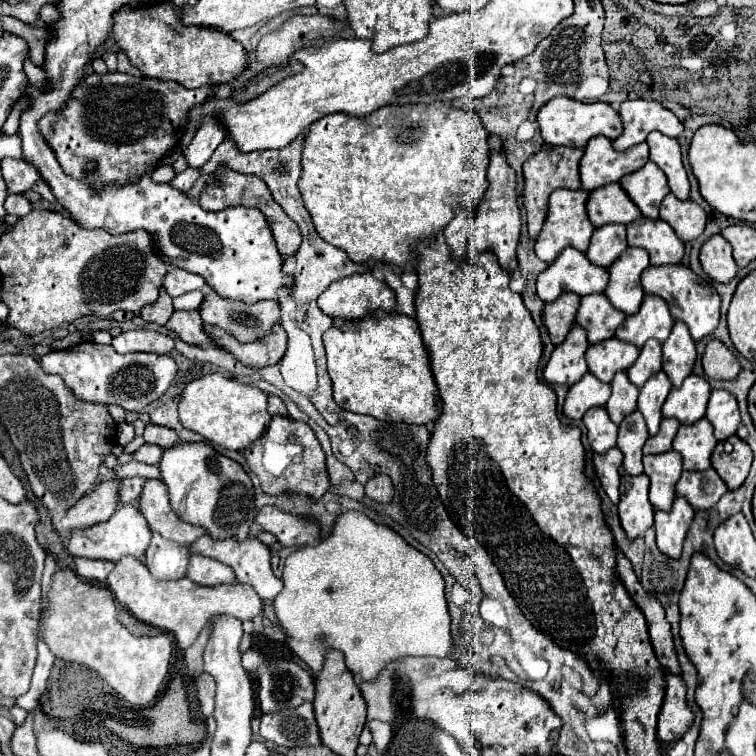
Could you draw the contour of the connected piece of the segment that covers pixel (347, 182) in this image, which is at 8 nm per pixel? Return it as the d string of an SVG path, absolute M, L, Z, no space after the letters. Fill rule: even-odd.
M440 102L438 108L424 104L388 104L364 118L328 114L312 124L306 134L298 188L322 240L348 252L354 262L374 258L402 266L412 258L412 250L408 250L408 246L416 240L440 234L454 218L454 208L458 204L466 204L472 214L476 212L488 188L488 156L488 132L484 130L480 116L460 108L446 108ZM392 112L404 112L404 124L396 130L386 126L386 116Z

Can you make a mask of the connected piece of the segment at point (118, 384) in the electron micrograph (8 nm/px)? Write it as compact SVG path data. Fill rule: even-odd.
M86 340L76 344L68 350L54 350L40 360L44 372L58 374L64 384L82 400L100 402L100 404L118 404L124 410L142 412L150 402L158 400L176 374L174 360L164 354L146 354L146 352L132 352L132 354L116 354L114 348L96 344Z

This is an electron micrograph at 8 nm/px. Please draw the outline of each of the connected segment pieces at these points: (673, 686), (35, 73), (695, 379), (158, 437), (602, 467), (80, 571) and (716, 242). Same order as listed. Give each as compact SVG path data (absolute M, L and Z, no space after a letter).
M664 670L664 700L658 712L658 740L672 742L682 738L692 722L692 710L686 704L686 684L682 676Z
M30 57L26 59L26 62L24 63L24 71L26 75L28 76L28 80L31 84L34 86L44 89L47 85L47 77L43 69L41 67L35 66L31 60Z
M690 374L680 388L672 388L662 406L664 418L676 418L680 424L694 424L704 418L710 398L710 384L706 378Z
M146 424L146 430L144 430L144 440L148 444L156 444L160 448L170 448L174 444L178 444L178 434L176 430L172 428L166 428L166 426L158 426L158 424Z
M612 448L606 454L594 454L592 458L596 466L596 476L606 492L606 496L612 500L612 504L618 504L620 500L620 464L622 464L622 452L618 448Z
M76 558L76 574L84 580L98 580L106 582L108 574L112 572L114 562L110 560L88 560L88 558Z
M720 234L712 236L708 242L704 242L700 250L700 262L704 272L720 284L728 284L736 276L736 262L732 258L732 248L726 238Z

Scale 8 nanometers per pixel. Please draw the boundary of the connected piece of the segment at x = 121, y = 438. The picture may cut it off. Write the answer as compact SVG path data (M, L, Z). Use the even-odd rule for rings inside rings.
M126 422L118 424L118 436L116 436L116 442L118 442L120 446L124 446L124 444L128 444L132 438L134 438L134 428L132 428L132 424L126 424Z

